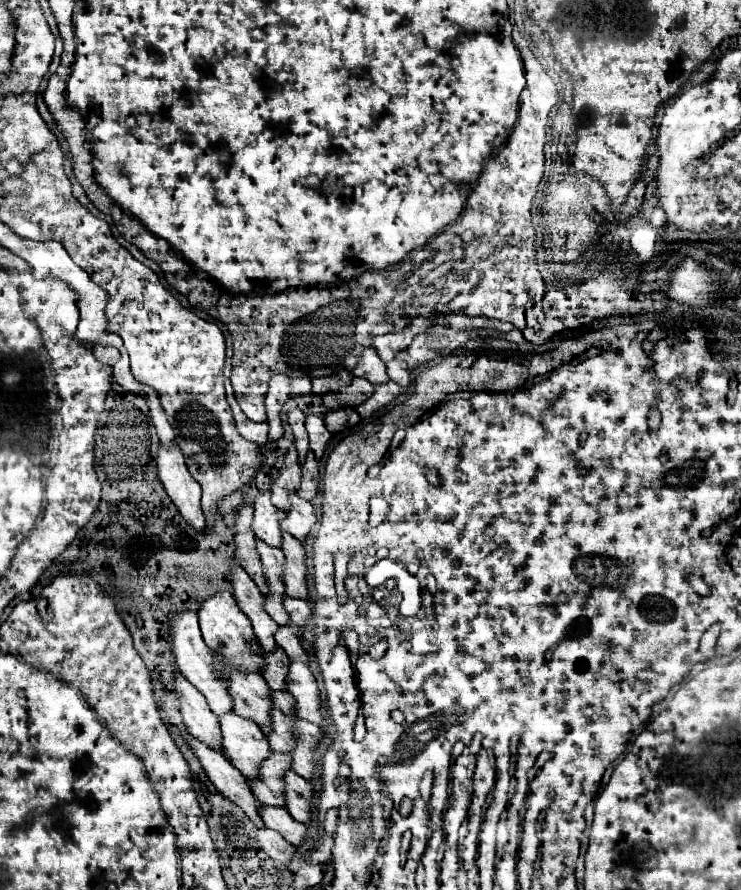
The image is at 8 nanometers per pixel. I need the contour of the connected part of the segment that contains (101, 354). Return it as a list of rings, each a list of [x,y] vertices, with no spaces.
[[[96,344],[92,348],[94,356],[102,362],[102,364],[108,364],[108,366],[114,366],[118,360],[120,360],[120,352],[114,348],[114,346],[102,346],[102,344]]]

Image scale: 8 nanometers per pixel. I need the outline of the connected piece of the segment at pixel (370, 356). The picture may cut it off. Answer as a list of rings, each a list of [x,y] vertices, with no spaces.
[[[374,348],[364,350],[364,354],[360,358],[360,366],[356,370],[352,370],[352,374],[358,378],[366,378],[372,384],[386,384],[388,382],[386,364],[380,360],[380,356]]]

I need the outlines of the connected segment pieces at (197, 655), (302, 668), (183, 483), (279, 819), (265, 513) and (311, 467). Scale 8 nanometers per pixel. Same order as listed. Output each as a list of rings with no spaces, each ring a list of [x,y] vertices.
[[[178,612],[178,614],[170,614],[170,626],[172,626],[172,644],[174,644],[174,656],[176,656],[176,664],[182,672],[182,676],[194,684],[208,700],[210,710],[216,716],[222,716],[226,712],[232,710],[232,700],[230,700],[230,692],[226,686],[226,676],[222,676],[222,668],[218,668],[214,664],[214,658],[210,656],[210,648],[204,644],[202,634],[200,634],[200,626],[198,626],[198,618],[194,612]]]
[[[290,662],[288,672],[288,692],[296,698],[296,716],[322,726],[322,696],[314,674],[302,662]]]
[[[178,446],[160,448],[156,462],[158,462],[158,476],[168,496],[176,504],[178,512],[182,514],[182,518],[196,532],[206,532],[206,522],[200,508],[200,486],[190,476],[180,448]]]
[[[264,806],[260,810],[260,816],[266,824],[266,828],[272,828],[276,832],[280,832],[286,840],[290,840],[290,844],[294,844],[296,848],[304,842],[306,838],[306,826],[296,822],[284,808],[270,808],[270,806]]]
[[[260,492],[254,504],[254,524],[252,530],[256,538],[262,538],[268,546],[282,546],[282,530],[280,522],[284,520],[284,512],[270,504],[270,492]]]
[[[308,452],[306,456],[306,462],[302,466],[302,486],[300,486],[300,492],[298,496],[312,502],[312,498],[318,494],[320,490],[320,466],[318,466],[318,460],[314,458],[314,452]]]

